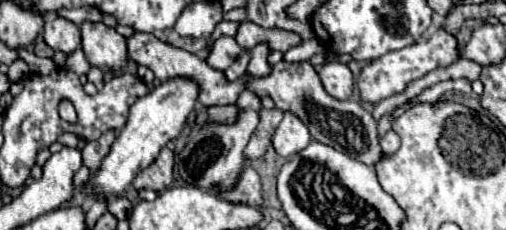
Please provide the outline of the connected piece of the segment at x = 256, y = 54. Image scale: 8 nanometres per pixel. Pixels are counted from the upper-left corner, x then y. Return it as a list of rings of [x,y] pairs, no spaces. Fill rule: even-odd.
[[[260,43],[252,49],[252,61],[248,65],[248,75],[256,75],[256,77],[262,77],[262,75],[268,75],[270,73],[270,65],[266,61],[266,55],[268,55],[268,45],[266,43]]]

